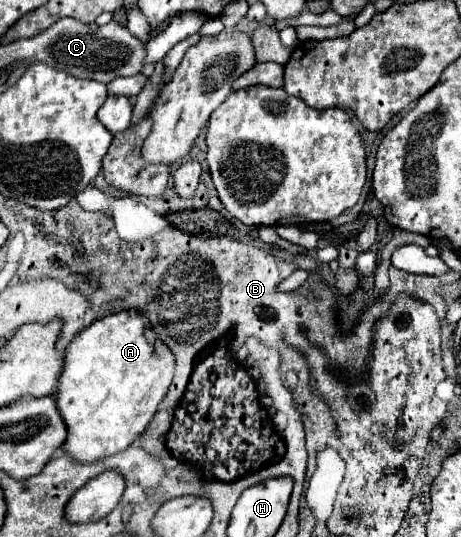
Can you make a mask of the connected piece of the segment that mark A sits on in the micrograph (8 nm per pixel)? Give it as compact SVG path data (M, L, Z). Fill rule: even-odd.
M120 311L82 329L66 347L64 367L58 377L58 387L52 395L60 417L66 423L68 435L62 449L68 459L76 463L96 463L100 459L108 459L130 447L152 421L172 383L174 355L158 337L150 335L148 327L150 321L138 311Z

